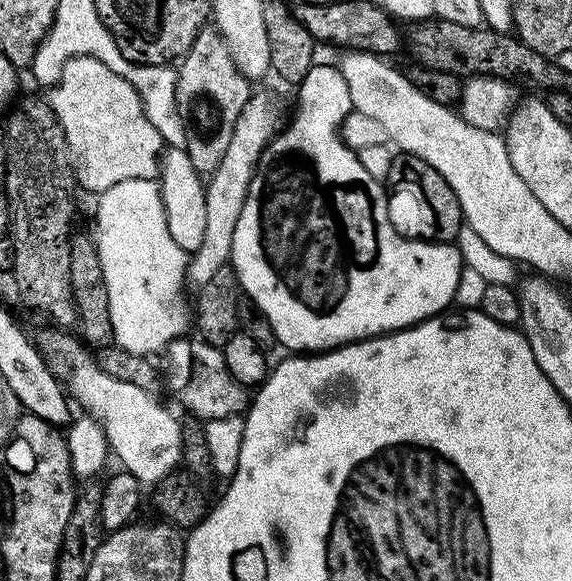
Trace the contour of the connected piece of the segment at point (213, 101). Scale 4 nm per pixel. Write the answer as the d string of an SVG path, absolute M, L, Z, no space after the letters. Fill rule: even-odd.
M214 27L199 29L176 72L176 103L186 131L185 160L192 163L199 175L211 175L220 166L224 151L231 142L232 131L236 128L236 121L251 97L251 82L238 70L226 41Z

